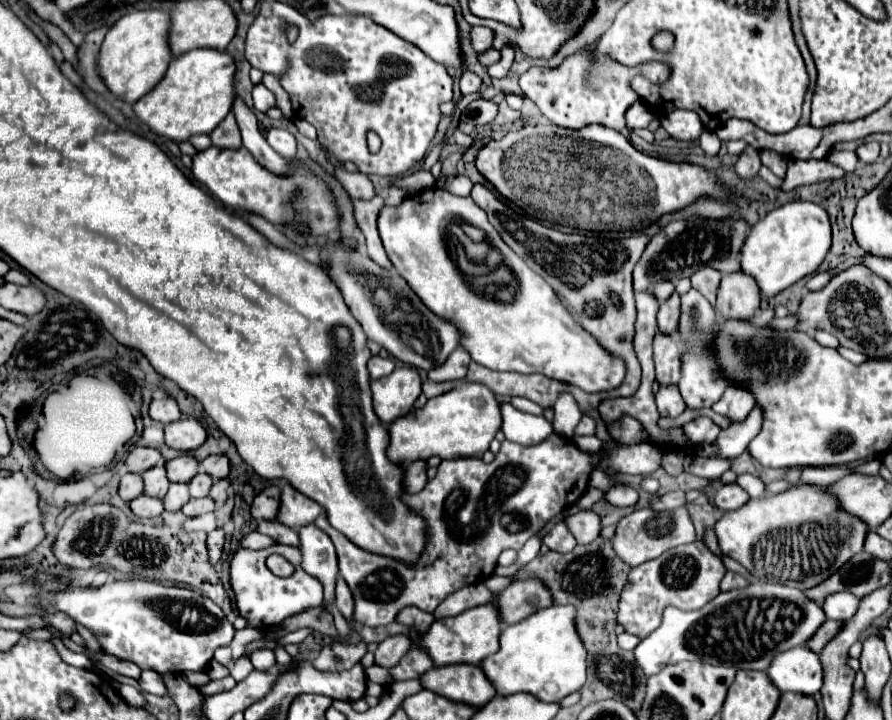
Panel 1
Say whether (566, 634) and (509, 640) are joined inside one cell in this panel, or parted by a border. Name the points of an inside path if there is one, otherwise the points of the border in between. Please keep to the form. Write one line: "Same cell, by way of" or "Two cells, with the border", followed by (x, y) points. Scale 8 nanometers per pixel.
Same cell, by way of (563, 638)

